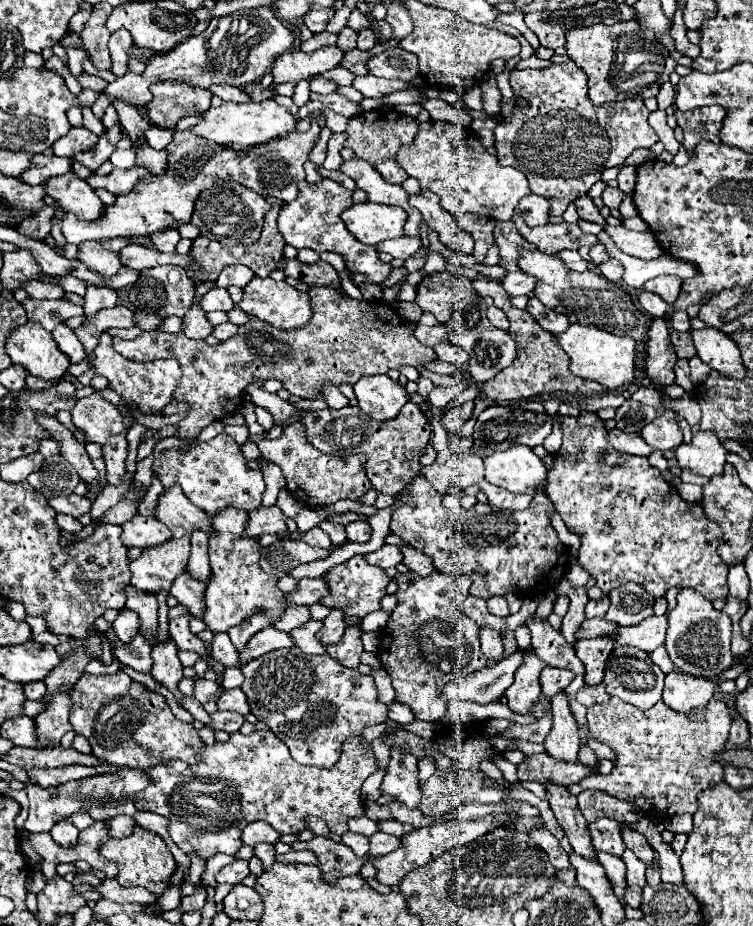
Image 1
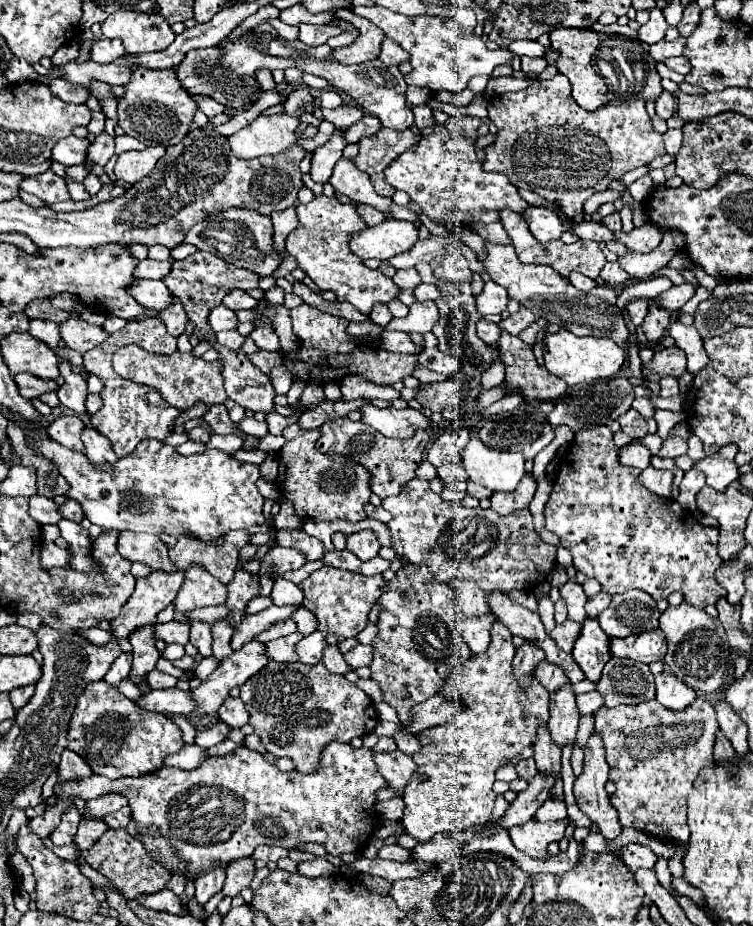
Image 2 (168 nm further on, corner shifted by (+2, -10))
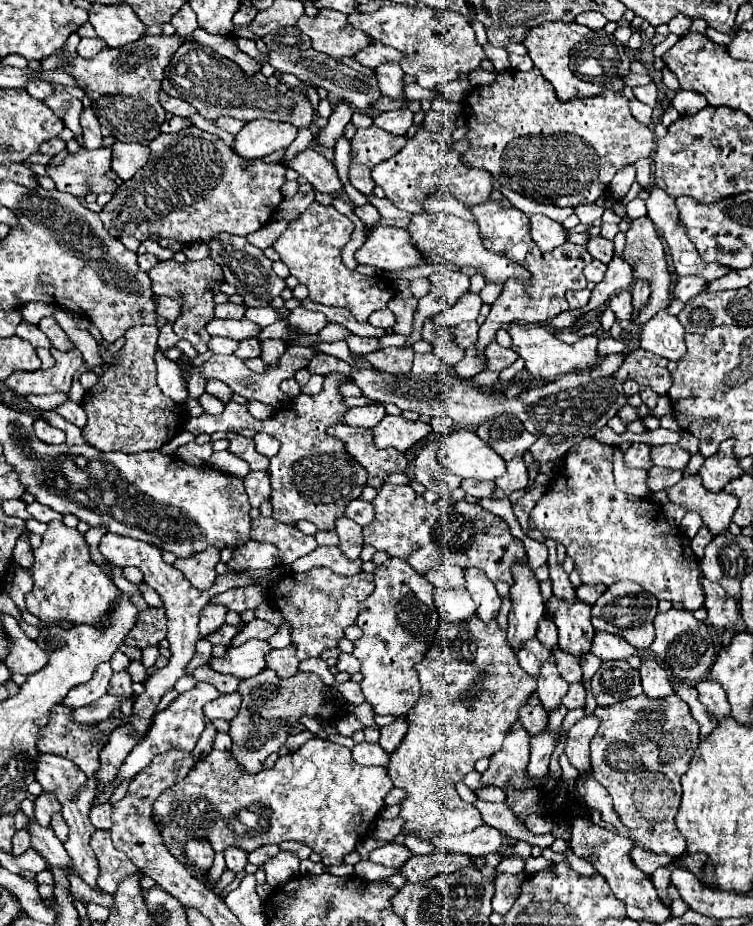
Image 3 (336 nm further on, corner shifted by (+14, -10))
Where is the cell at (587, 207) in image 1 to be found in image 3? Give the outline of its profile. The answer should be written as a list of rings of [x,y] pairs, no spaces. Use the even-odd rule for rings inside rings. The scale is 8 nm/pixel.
[[[590,236],[590,240],[586,242],[586,248],[596,260],[600,260],[604,264],[608,264],[612,260],[614,244],[612,244],[612,240],[606,240],[604,236]]]

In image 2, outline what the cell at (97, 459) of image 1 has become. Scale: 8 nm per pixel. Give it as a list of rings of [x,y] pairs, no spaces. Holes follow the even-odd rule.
[[[68,500],[66,504],[58,506],[58,510],[60,510],[62,518],[66,518],[66,520],[74,520],[74,522],[80,522],[80,520],[84,518],[84,514],[82,514],[82,506],[80,506],[78,502],[74,502],[74,500]]]

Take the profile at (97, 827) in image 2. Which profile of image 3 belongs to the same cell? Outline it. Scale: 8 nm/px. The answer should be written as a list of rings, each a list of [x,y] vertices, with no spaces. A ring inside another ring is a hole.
[[[54,814],[54,816],[52,816],[52,830],[54,830],[54,834],[56,834],[62,842],[68,842],[68,824],[66,824],[66,820],[62,818],[62,814]]]

